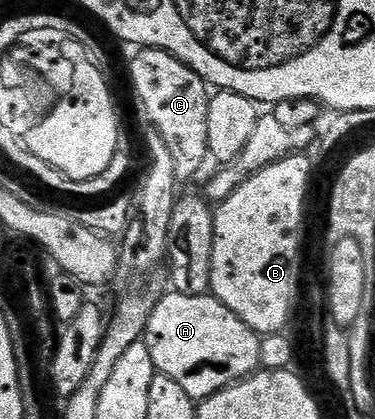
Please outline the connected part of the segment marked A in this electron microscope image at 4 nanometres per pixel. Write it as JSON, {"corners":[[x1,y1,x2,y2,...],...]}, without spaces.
{"corners":[[175,290,164,295,150,314,142,341,150,350,157,373,174,378,197,402,253,375,261,367,260,342,255,330,215,296,191,296]]}

